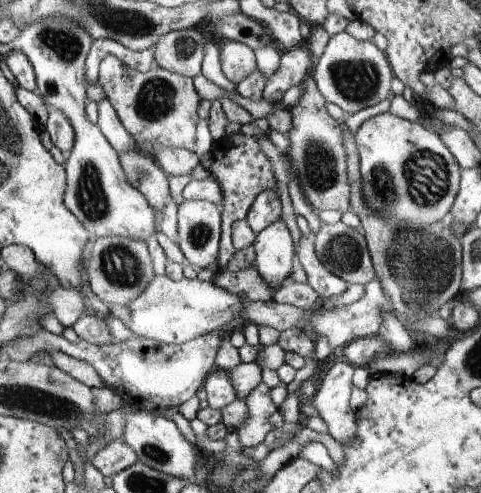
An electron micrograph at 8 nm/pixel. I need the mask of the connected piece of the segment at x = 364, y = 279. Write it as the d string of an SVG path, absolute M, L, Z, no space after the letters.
M338 221L336 224L321 224L321 230L312 236L321 264L338 278L350 284L369 285L377 279L376 269L368 248L368 241L361 229L349 228Z

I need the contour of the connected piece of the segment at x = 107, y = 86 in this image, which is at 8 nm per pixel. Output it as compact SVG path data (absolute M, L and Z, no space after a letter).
M109 54L101 62L99 80L106 98L113 104L125 129L136 141L137 149L156 156L155 150L165 146L197 150L197 126L203 98L197 92L195 80L173 74L160 66L150 72L140 72L125 64L120 57Z

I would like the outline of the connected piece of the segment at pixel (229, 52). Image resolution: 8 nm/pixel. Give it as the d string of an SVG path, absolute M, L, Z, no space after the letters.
M227 41L220 51L223 72L237 85L258 68L257 54L247 44Z

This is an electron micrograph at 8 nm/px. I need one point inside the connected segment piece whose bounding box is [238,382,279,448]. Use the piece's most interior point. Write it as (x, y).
(255, 431)

